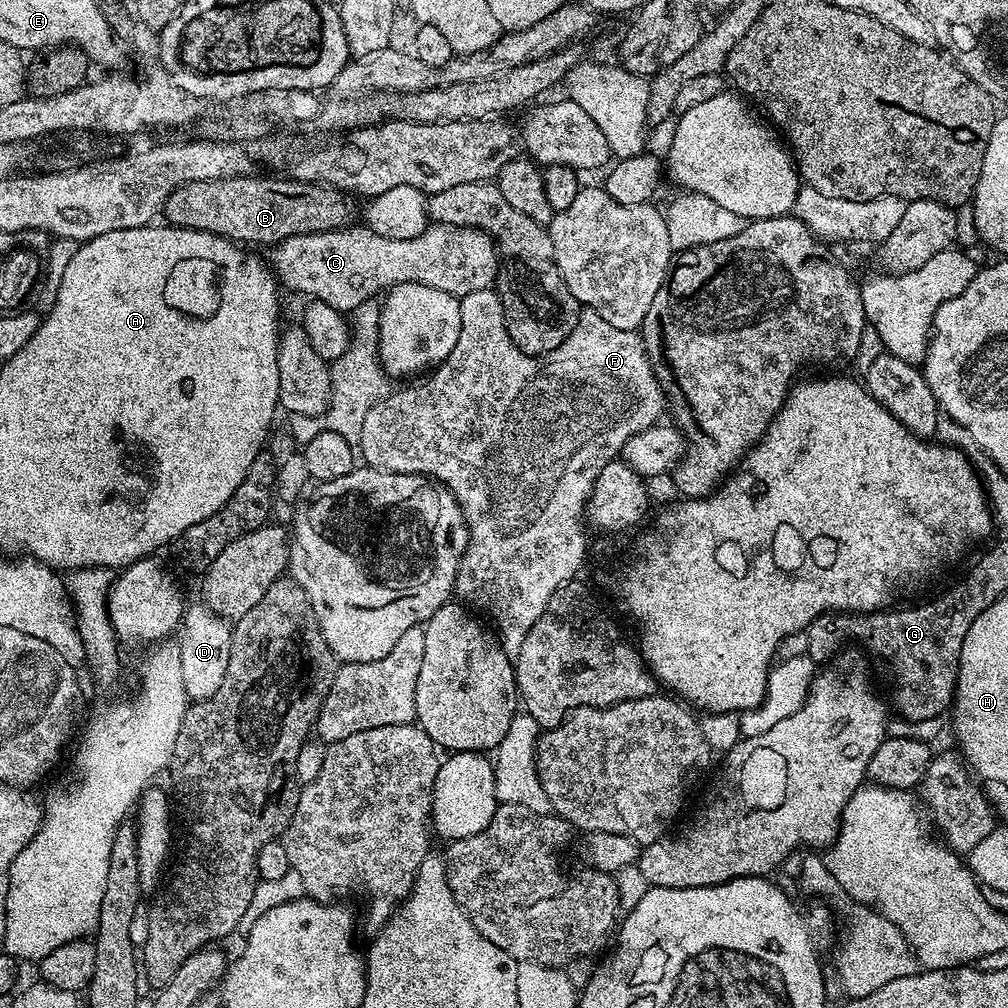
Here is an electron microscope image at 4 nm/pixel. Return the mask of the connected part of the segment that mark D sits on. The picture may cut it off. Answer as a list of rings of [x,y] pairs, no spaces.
[[[203,602],[189,603],[185,607],[184,618],[178,629],[178,658],[182,661],[182,686],[186,686],[189,701],[210,698],[210,694],[222,686],[226,666],[230,666],[232,630],[233,625],[229,621],[210,611]]]

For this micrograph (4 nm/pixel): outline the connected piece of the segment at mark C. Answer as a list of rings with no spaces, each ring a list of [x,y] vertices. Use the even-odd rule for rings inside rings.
[[[429,223],[427,230],[418,234],[418,238],[382,238],[382,234],[374,234],[374,230],[367,226],[359,227],[349,226],[338,232],[294,234],[267,249],[267,263],[285,289],[288,287],[292,292],[301,292],[304,298],[326,302],[326,306],[334,306],[334,310],[345,314],[351,314],[358,306],[362,306],[362,302],[379,297],[399,284],[434,286],[436,292],[446,290],[446,294],[454,298],[474,290],[486,290],[495,285],[496,273],[502,267],[502,257],[495,239],[480,228]]]

